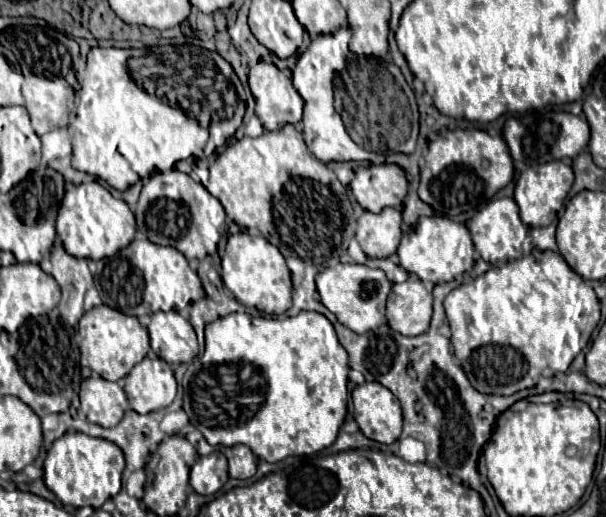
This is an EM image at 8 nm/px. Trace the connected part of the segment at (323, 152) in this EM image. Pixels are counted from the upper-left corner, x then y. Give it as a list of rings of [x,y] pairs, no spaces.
[[[348,27],[341,28],[336,34],[318,35],[298,57],[298,63],[292,71],[292,84],[304,99],[304,141],[314,157],[322,163],[370,159],[370,153],[350,139],[340,115],[334,111],[333,79],[346,68],[351,59],[357,57],[348,49],[350,39],[351,31]]]

